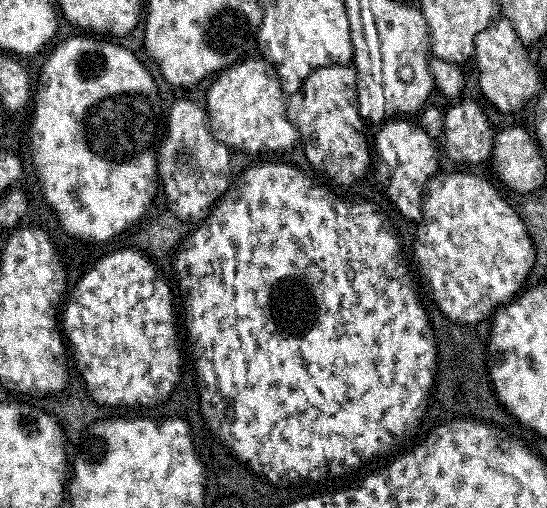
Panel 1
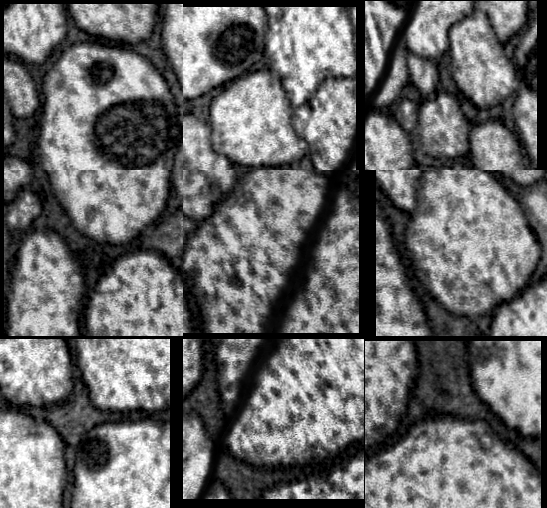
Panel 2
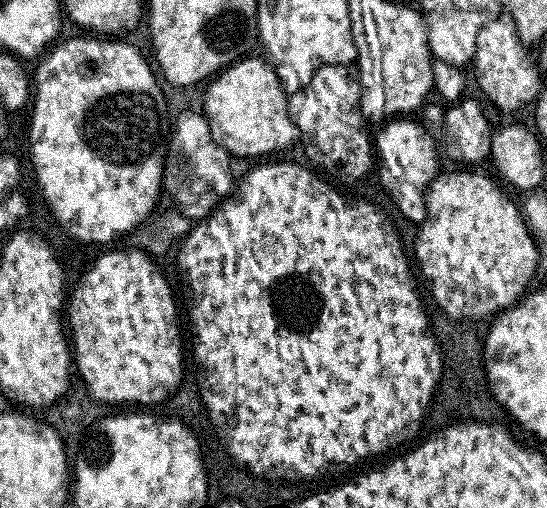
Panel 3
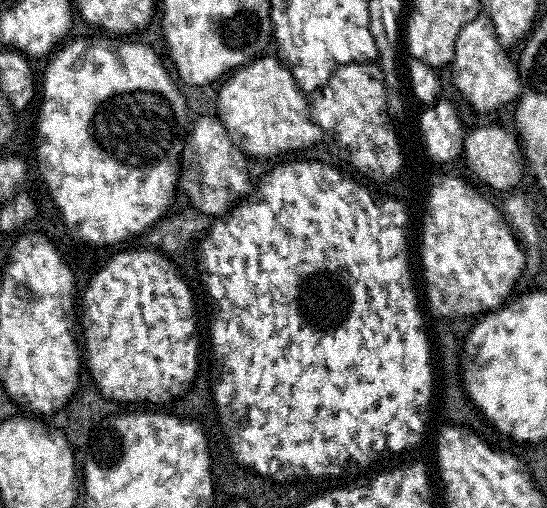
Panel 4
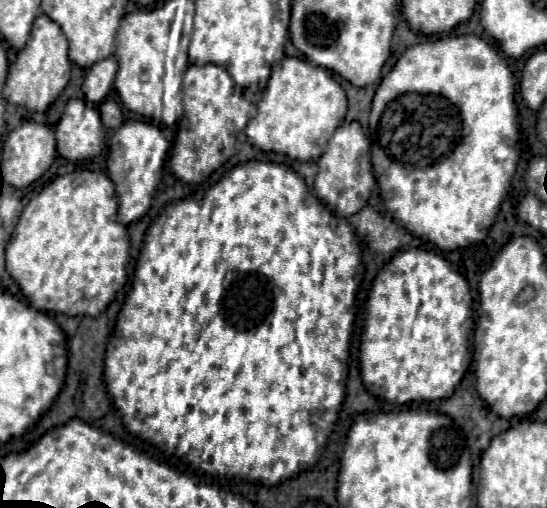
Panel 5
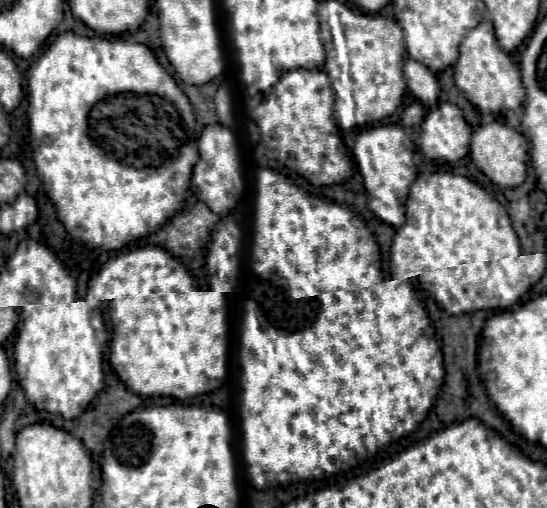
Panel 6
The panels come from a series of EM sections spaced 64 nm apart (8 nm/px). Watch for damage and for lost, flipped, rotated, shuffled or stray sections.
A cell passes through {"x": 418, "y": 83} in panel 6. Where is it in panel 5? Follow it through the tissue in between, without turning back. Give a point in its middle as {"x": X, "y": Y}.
{"x": 98, "y": 80}

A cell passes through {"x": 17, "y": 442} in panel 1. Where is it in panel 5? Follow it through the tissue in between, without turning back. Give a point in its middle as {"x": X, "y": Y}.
{"x": 518, "y": 475}

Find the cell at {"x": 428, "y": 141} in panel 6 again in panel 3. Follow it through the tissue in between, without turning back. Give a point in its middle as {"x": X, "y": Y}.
{"x": 468, "y": 135}

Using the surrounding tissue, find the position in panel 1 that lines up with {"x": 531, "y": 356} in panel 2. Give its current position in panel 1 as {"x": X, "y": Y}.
{"x": 545, "y": 357}

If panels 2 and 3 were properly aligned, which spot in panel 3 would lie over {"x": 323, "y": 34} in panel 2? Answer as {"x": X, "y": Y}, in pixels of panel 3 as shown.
{"x": 319, "y": 22}

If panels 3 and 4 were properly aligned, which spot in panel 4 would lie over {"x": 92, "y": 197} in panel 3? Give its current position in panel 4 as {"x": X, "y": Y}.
{"x": 102, "y": 197}

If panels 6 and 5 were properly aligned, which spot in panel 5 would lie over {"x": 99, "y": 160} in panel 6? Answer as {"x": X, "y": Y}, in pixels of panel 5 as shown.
{"x": 455, "y": 161}

